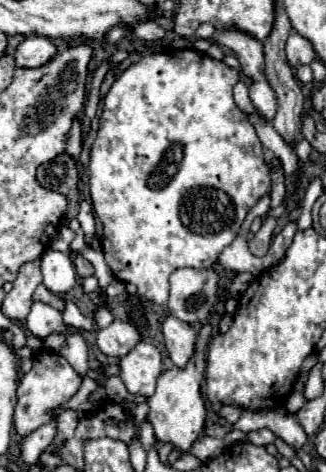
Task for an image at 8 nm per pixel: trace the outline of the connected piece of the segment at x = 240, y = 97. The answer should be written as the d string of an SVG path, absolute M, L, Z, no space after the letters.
M237 81L235 87L233 87L233 97L235 97L235 103L239 109L243 109L245 113L255 113L255 107L251 105L249 101L249 95L247 95L247 85L243 81Z

